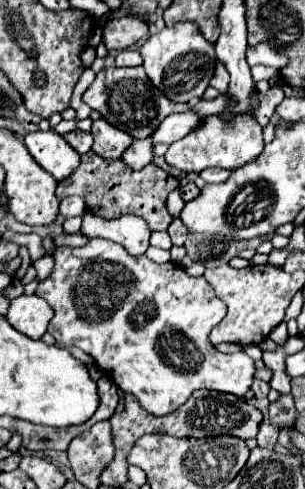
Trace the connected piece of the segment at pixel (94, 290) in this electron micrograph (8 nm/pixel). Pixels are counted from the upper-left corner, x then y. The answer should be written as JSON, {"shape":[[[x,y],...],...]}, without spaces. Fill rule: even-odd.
{"shape":[[[94,238],[82,248],[58,246],[54,262],[52,274],[36,288],[36,294],[54,310],[48,332],[56,338],[56,344],[64,348],[78,346],[90,354],[96,366],[104,370],[122,392],[134,394],[144,410],[154,416],[172,414],[194,390],[200,388],[230,392],[236,396],[248,392],[256,371],[254,360],[244,352],[220,354],[208,340],[214,324],[226,316],[226,304],[216,298],[204,278],[190,276],[174,262],[156,264],[146,256],[132,256],[120,244],[104,238]]]}

